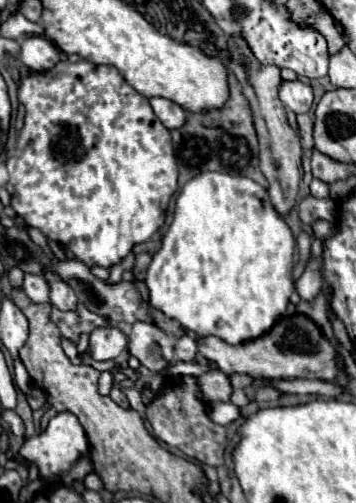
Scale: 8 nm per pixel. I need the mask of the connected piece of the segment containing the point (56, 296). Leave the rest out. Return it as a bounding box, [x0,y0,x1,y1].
[43,267,77,311]

